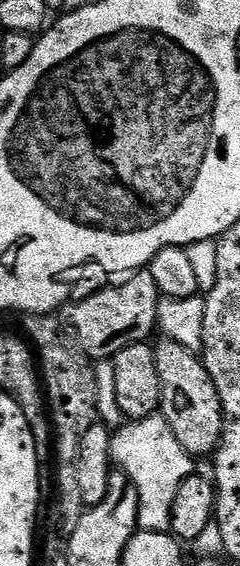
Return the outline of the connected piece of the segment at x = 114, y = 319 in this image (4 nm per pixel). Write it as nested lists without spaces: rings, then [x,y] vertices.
[[[140,270],[129,275],[125,284],[116,284],[113,288],[104,288],[77,304],[65,307],[63,323],[72,327],[71,335],[81,352],[89,360],[111,360],[126,350],[126,346],[145,343],[148,335],[158,328],[158,306],[162,299],[151,271]]]

